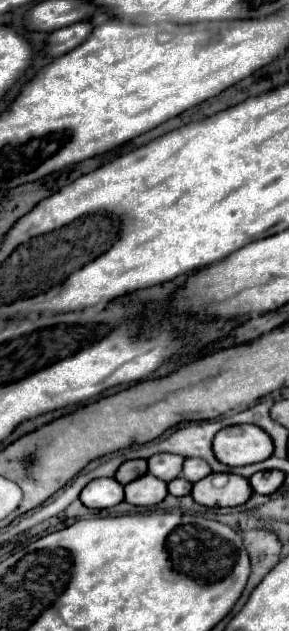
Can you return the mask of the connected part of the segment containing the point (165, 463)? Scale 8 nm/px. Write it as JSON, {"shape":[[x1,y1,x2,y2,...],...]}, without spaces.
{"shape":[[158,453,158,455,152,455,148,459,148,473,170,483,172,479,176,479,180,475,182,463,184,463,184,457,180,457,180,455]]}

